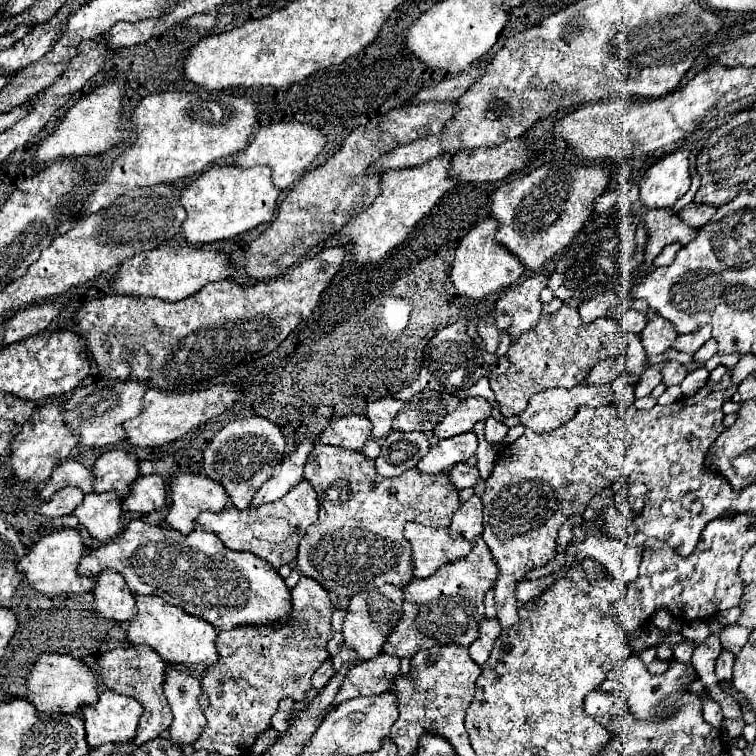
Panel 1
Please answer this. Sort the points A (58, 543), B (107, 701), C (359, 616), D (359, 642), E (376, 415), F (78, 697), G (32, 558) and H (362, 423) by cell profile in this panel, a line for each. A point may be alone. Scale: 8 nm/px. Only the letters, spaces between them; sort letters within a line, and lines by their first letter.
A G
B
C D
E
F
H

